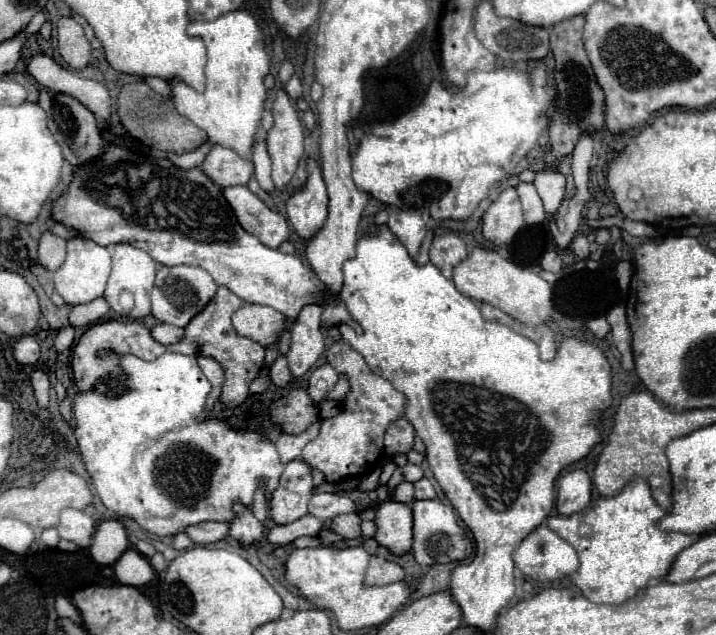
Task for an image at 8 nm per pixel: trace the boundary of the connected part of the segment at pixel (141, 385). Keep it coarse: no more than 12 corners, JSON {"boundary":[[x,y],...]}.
{"boundary":[[195,356],[73,400],[101,502],[173,536],[267,498],[275,444],[209,420]]}

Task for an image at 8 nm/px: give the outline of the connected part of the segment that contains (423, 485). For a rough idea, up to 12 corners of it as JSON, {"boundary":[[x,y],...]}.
{"boundary":[[427,478],[415,482],[415,498],[435,498]]}

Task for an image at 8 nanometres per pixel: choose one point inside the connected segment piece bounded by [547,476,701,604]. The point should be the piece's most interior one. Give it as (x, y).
(621, 550)

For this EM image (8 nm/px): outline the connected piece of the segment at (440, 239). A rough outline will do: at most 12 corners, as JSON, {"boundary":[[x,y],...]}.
{"boundary":[[455,234],[435,236],[431,264],[451,278],[453,266],[467,258]]}

